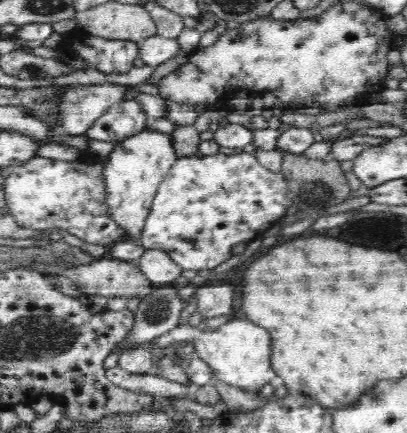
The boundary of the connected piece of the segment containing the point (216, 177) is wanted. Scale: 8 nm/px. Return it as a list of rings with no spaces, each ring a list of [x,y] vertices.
[[[245,151],[234,155],[192,155],[178,158],[160,182],[150,214],[142,230],[142,247],[167,252],[173,262],[184,271],[212,271],[228,261],[233,246],[258,239],[275,222],[293,211],[293,200],[288,194],[288,182],[280,170],[274,172]]]

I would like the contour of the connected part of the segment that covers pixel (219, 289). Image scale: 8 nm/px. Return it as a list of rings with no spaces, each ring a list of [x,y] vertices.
[[[228,283],[202,285],[194,294],[198,301],[196,312],[204,319],[222,318],[222,315],[232,312],[234,296],[236,296],[236,290]]]

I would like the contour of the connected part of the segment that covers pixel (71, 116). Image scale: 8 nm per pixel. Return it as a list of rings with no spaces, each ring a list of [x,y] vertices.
[[[104,83],[102,85],[66,86],[58,98],[60,127],[67,134],[86,135],[92,123],[101,118],[112,104],[124,100],[126,85]]]

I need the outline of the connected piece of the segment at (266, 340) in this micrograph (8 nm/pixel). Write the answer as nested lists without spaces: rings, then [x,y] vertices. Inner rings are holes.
[[[234,319],[220,328],[210,332],[202,332],[194,342],[194,355],[208,364],[220,382],[243,388],[245,391],[258,392],[264,384],[276,383],[277,375],[270,362],[272,354],[272,337],[270,332],[250,319]]]

